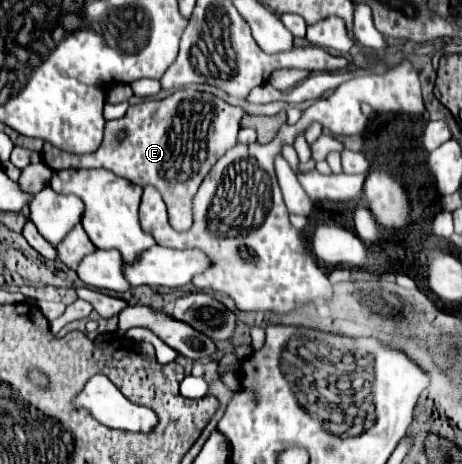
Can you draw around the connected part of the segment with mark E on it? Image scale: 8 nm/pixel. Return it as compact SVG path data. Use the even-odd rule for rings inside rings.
M181 89L159 101L141 101L131 105L121 119L107 121L103 143L95 153L71 155L51 143L45 143L43 161L55 171L71 167L105 167L139 187L153 185L167 203L169 223L175 229L185 231L193 223L191 199L217 159L237 143L241 117L243 111L239 107L225 103L219 97L193 89ZM119 129L127 133L123 141L115 141Z

